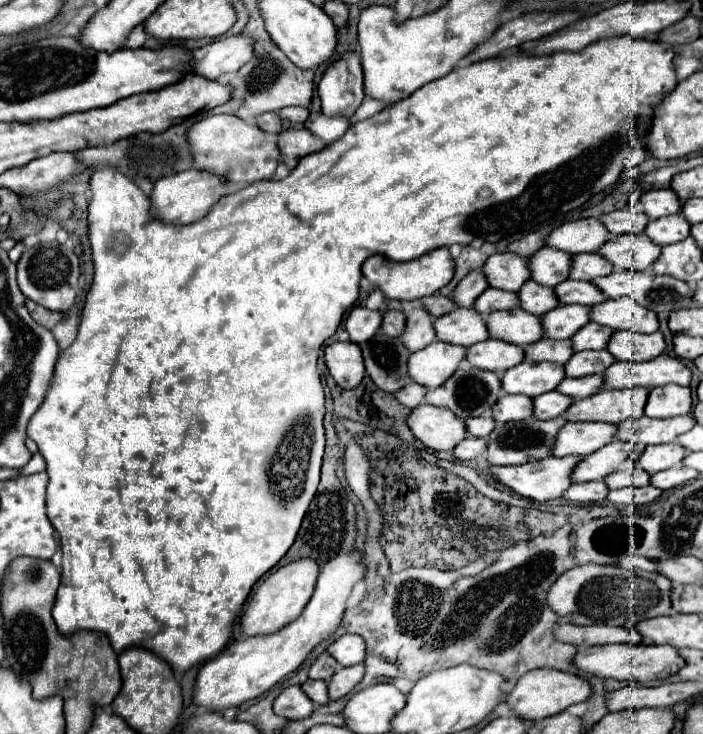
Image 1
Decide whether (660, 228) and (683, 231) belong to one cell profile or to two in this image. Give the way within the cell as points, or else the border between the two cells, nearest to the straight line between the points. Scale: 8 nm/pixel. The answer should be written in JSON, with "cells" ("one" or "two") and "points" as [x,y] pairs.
{"cells":"one","points":[[660,225],[679,225]]}

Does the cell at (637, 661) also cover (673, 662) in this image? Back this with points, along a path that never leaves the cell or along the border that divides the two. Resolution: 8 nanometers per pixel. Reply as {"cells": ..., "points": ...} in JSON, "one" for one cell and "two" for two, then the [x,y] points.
{"cells":"one","points":[[654,653]]}

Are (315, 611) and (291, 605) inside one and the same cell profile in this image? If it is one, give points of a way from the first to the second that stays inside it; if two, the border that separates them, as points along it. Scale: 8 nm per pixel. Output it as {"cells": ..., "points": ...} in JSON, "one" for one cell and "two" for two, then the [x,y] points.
{"cells":"two","points":[[244,637],[272,635],[280,631],[291,621],[297,619],[310,601]]}

